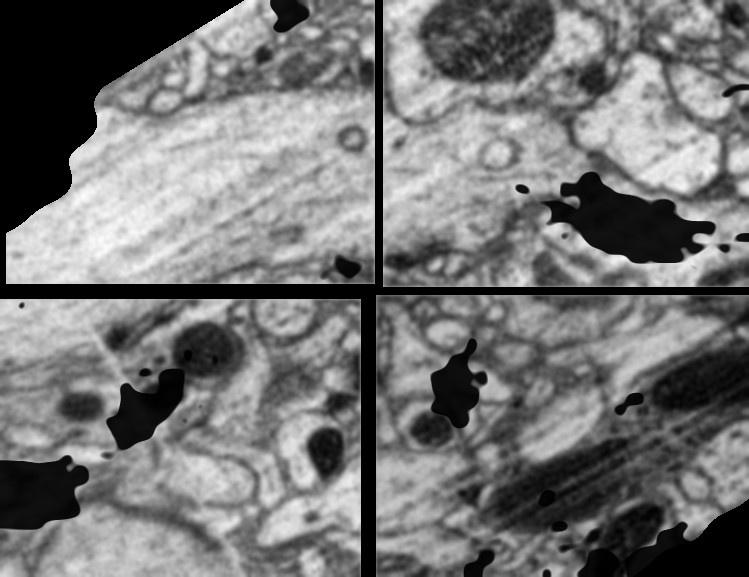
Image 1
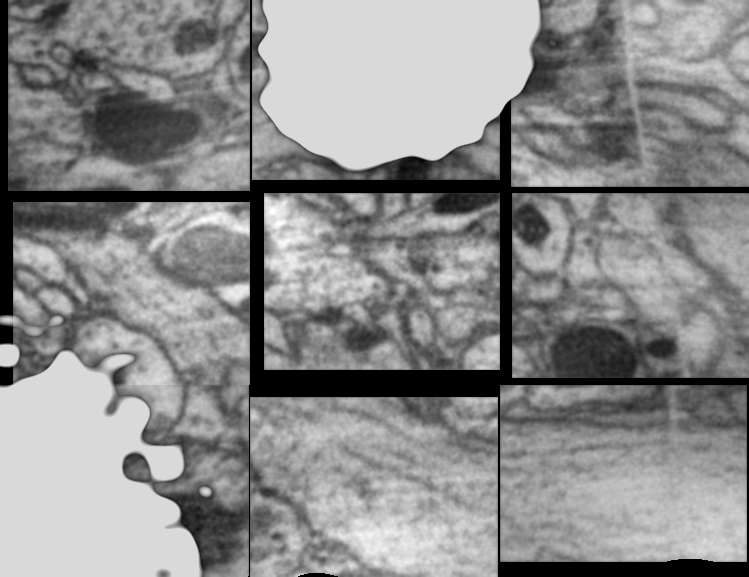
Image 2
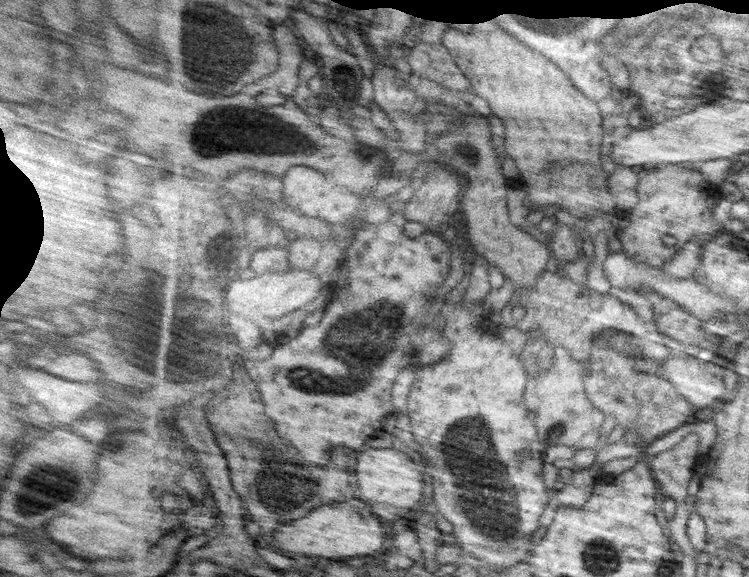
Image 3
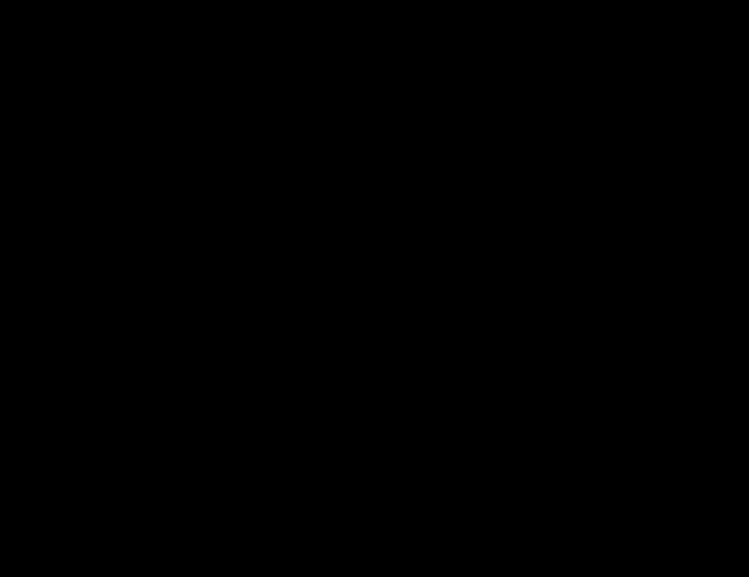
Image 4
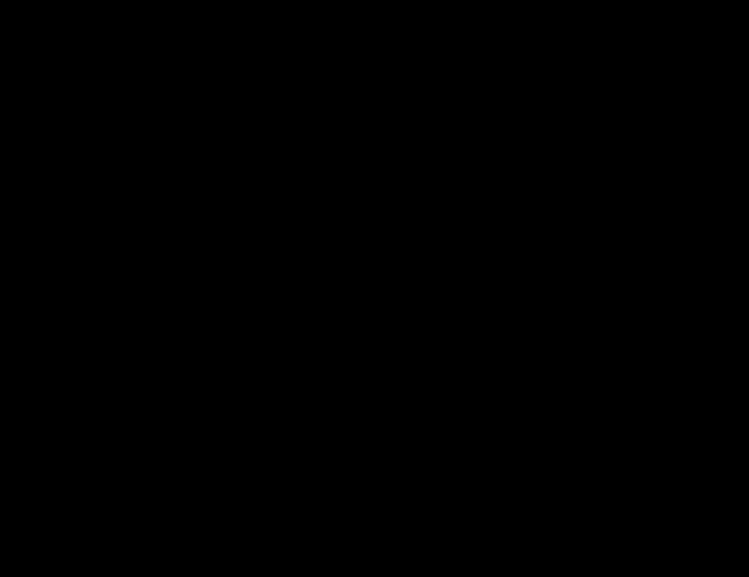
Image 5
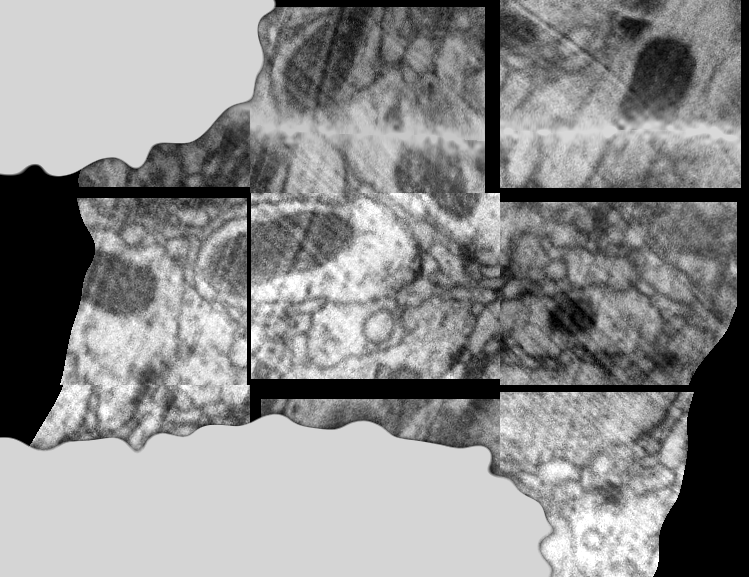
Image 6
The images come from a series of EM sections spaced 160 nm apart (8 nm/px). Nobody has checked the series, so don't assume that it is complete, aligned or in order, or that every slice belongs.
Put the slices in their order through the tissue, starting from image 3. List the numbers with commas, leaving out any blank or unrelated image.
3, 6, 2, 1

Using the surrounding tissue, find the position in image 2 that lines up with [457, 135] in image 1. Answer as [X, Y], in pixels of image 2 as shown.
[279, 459]

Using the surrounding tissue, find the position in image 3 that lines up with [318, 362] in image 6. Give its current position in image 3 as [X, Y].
[587, 421]

